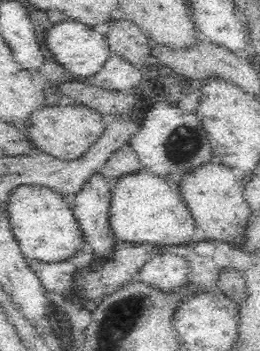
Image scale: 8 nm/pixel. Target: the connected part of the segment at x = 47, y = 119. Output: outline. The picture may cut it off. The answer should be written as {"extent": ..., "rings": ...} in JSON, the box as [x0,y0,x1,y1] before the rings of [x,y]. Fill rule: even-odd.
{"extent":[24,81,106,161],"rings":[[[76,81],[65,82],[60,90],[62,94],[70,98],[70,91],[74,91],[74,100],[76,105],[64,105],[64,107],[45,107],[36,111],[28,121],[26,121],[26,130],[24,131],[26,138],[40,150],[40,153],[54,156],[62,161],[72,161],[86,154],[90,147],[102,137],[106,129],[104,123],[104,115],[98,113],[97,110],[89,109],[84,106],[84,99],[88,99],[88,95],[84,95],[84,89],[95,87],[93,84],[84,85]]]}

